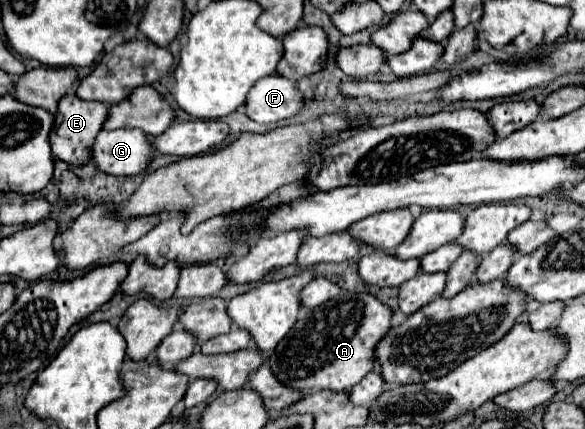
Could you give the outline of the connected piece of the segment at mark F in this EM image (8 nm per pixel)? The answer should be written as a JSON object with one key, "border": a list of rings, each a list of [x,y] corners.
{"border":[[[269,75],[257,81],[245,99],[245,115],[255,123],[275,123],[301,109],[301,93],[285,77]]]}

